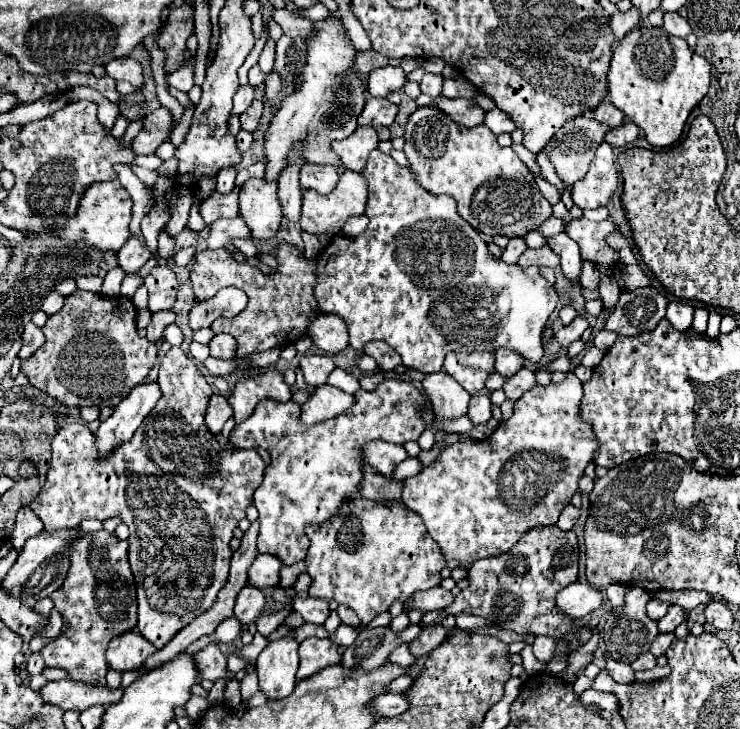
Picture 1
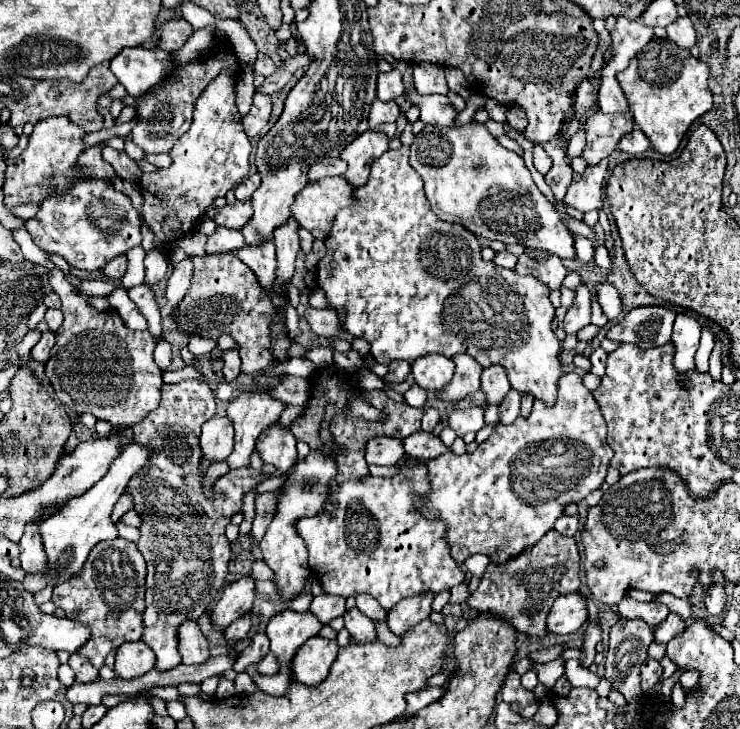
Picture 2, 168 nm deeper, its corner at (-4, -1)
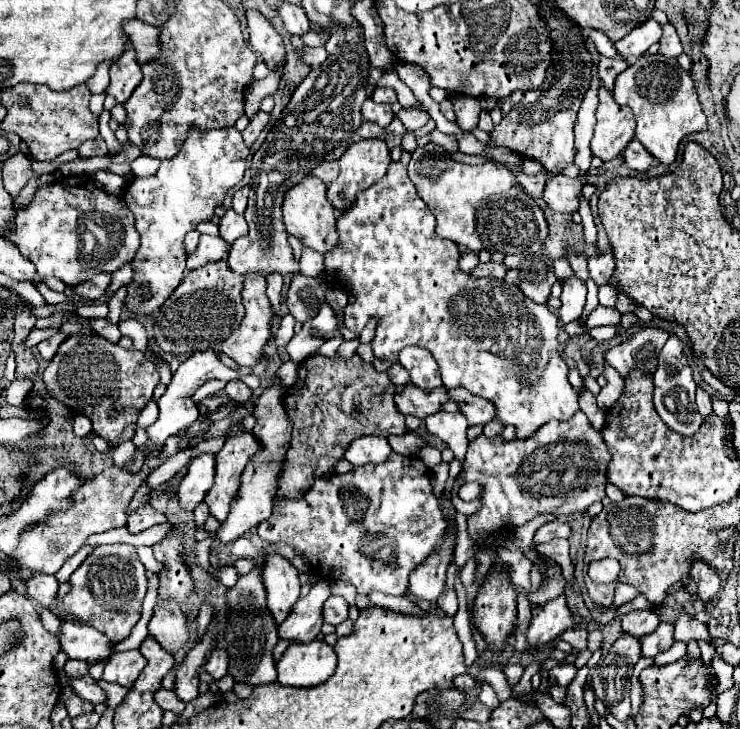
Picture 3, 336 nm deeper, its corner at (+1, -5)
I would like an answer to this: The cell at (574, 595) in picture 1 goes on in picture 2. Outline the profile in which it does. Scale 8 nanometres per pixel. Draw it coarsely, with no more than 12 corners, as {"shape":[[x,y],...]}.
{"shape":[[580,593],[560,595],[552,603],[546,627],[566,635],[588,619]]}

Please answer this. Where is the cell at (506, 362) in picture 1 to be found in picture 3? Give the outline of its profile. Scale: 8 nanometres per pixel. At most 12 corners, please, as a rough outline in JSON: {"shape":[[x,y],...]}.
{"shape":[[463,387],[451,389],[469,425],[485,425],[495,417],[495,407]]}

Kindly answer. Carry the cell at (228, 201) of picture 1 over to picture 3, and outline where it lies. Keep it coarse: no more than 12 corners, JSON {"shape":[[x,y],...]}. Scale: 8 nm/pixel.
{"shape":[[233,209],[221,217],[219,235],[233,243],[247,235],[245,217]]}

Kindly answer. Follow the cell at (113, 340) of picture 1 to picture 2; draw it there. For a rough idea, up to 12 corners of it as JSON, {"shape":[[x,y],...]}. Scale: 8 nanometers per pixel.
{"shape":[[12,229],[62,301],[58,401],[128,429],[160,403],[156,341],[96,311]]}

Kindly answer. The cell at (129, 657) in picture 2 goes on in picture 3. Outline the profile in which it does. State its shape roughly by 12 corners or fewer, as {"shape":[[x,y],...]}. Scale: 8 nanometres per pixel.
{"shape":[[139,649],[113,653],[103,679],[131,687],[147,659]]}

